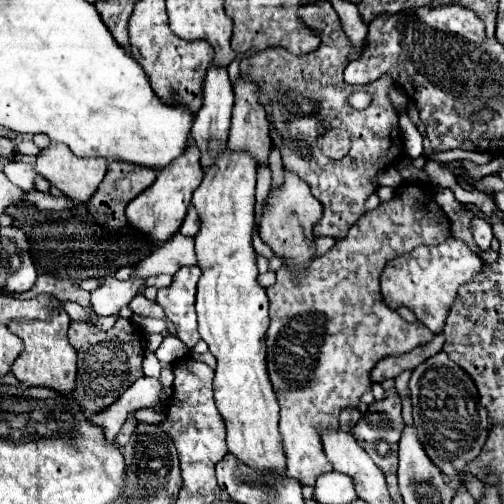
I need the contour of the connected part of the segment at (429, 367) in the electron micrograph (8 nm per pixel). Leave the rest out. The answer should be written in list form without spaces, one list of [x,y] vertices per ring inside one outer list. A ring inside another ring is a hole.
[[[438,352],[412,372],[410,392],[414,424],[424,450],[432,456],[440,472],[456,478],[456,474],[480,454],[488,438],[488,412],[480,402],[474,380],[444,352]]]

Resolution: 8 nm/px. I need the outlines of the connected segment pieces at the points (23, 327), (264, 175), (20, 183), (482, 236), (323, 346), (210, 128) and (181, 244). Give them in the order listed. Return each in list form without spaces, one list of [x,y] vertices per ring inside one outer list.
[[[54,308],[48,320],[10,320],[8,328],[24,340],[24,350],[12,364],[14,376],[28,386],[50,386],[58,392],[72,392],[76,382],[76,350],[66,338],[70,318],[64,308]]]
[[[258,166],[258,188],[256,188],[256,202],[264,202],[264,196],[270,192],[270,184],[272,184],[272,172],[270,166]]]
[[[12,160],[4,166],[4,174],[8,176],[8,180],[12,184],[16,184],[18,188],[22,188],[24,192],[32,192],[36,190],[34,188],[34,180],[38,176],[38,172],[34,170],[34,166],[26,166],[26,162],[20,162],[20,160]]]
[[[472,218],[470,222],[470,232],[474,236],[474,242],[478,244],[480,250],[490,250],[492,242],[492,228],[484,218]]]
[[[408,182],[408,184],[404,184],[404,186],[398,188],[398,192],[396,192],[396,196],[394,196],[392,200],[380,202],[380,206],[378,206],[376,210],[366,212],[366,214],[350,228],[348,236],[342,238],[342,240],[338,240],[338,242],[334,244],[334,248],[330,248],[324,256],[314,258],[314,260],[308,262],[308,266],[304,266],[304,268],[298,268],[298,270],[296,270],[296,272],[298,272],[296,276],[292,276],[292,268],[288,268],[288,266],[284,264],[284,266],[276,272],[276,284],[270,286],[270,288],[266,288],[266,294],[268,294],[268,298],[270,298],[270,328],[268,328],[268,332],[266,332],[266,346],[268,346],[266,366],[268,366],[268,376],[270,376],[270,382],[272,382],[272,386],[274,386],[278,404],[280,404],[280,434],[282,434],[282,446],[284,446],[284,456],[286,456],[286,472],[288,472],[288,476],[300,480],[302,486],[314,486],[314,484],[316,484],[316,478],[318,478],[320,474],[326,474],[326,472],[332,472],[332,470],[334,470],[332,464],[328,464],[328,458],[326,458],[324,448],[322,448],[322,432],[338,432],[338,430],[340,430],[340,420],[338,420],[338,418],[340,418],[342,408],[346,408],[346,406],[354,406],[354,408],[356,408],[356,406],[360,404],[360,396],[372,390],[372,380],[370,380],[372,368],[374,368],[382,358],[386,358],[386,356],[398,356],[398,354],[410,352],[410,350],[414,350],[416,346],[426,344],[426,342],[432,340],[432,336],[434,336],[424,324],[420,324],[420,322],[412,322],[412,324],[410,324],[410,322],[402,320],[400,314],[398,314],[396,310],[392,310],[392,308],[384,302],[384,298],[382,298],[382,294],[380,294],[380,274],[382,274],[384,266],[386,266],[390,260],[394,260],[394,258],[398,258],[398,256],[402,256],[402,254],[412,252],[412,250],[414,250],[416,246],[420,246],[420,244],[440,244],[440,242],[446,240],[448,236],[450,236],[450,222],[448,222],[446,214],[442,212],[442,208],[440,208],[440,206],[436,204],[436,200],[434,200],[434,188],[432,188],[432,186],[424,188],[424,186],[420,186],[420,184]]]
[[[212,64],[206,72],[206,78],[204,78],[202,108],[194,116],[194,124],[192,124],[192,132],[190,132],[192,138],[196,140],[196,146],[202,152],[202,168],[210,166],[214,154],[222,148],[222,144],[226,144],[226,136],[228,136],[228,130],[230,130],[232,104],[234,104],[234,92],[232,92],[232,82],[230,82],[228,70],[226,70],[226,66]]]
[[[174,234],[168,242],[156,248],[148,258],[144,258],[132,276],[136,278],[150,278],[158,274],[174,276],[182,266],[196,266],[196,252],[194,252],[194,238]]]

